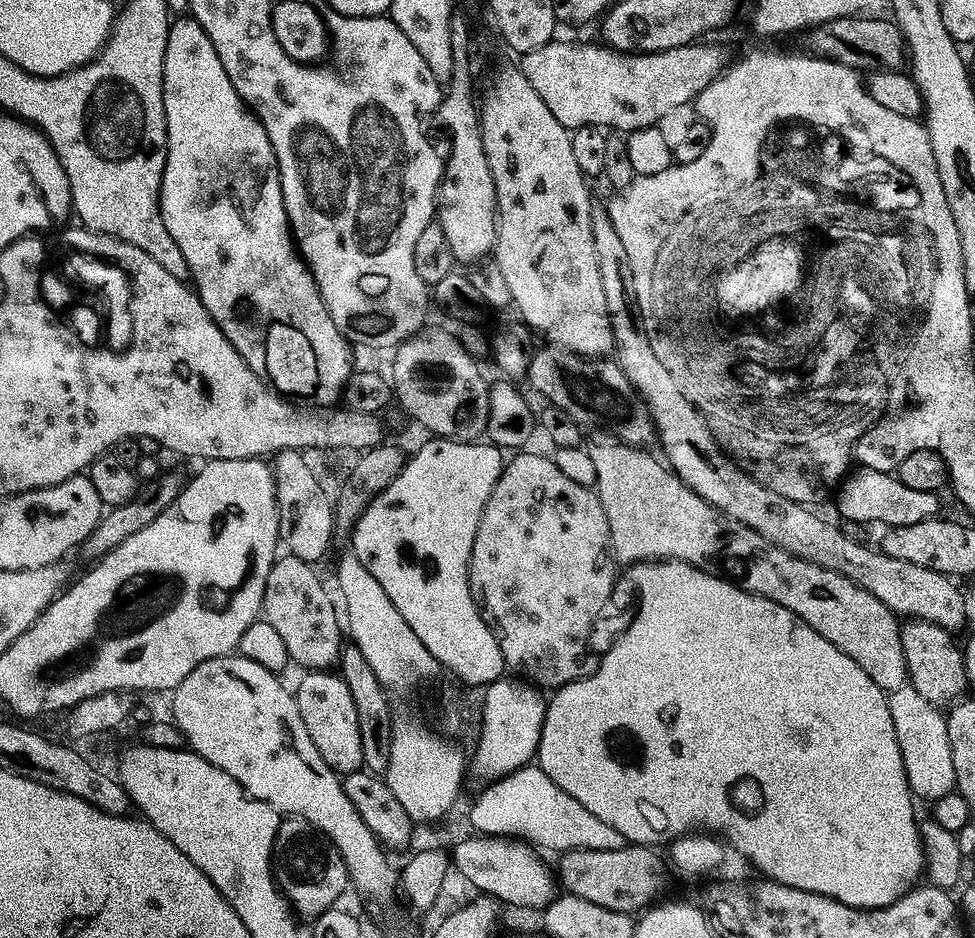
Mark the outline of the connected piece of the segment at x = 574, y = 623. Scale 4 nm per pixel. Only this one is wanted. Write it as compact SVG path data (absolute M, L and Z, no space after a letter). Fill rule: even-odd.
M528 451L513 455L516 457L505 463L482 510L468 563L468 585L496 634L505 665L541 690L555 690L581 680L596 668L598 656L588 652L588 635L608 599L613 599L618 572L610 555L606 514L595 491L570 482L547 455Z

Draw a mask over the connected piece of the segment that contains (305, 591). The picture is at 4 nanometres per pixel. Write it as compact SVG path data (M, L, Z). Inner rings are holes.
M291 554L281 555L272 564L266 578L262 619L274 626L286 642L288 659L293 665L301 664L304 670L328 670L340 659L342 624L336 621L338 608L332 605L320 576L311 563Z

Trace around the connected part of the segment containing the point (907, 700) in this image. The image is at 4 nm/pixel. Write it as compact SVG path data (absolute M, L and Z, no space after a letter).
M910 686L903 688L894 688L887 693L888 709L890 710L890 718L894 718L894 734L898 734L898 746L900 747L900 757L904 763L906 770L906 784L911 788L913 797L920 796L927 802L935 802L943 798L940 792L946 793L953 791L956 786L954 778L954 762L950 762L950 742L946 734L945 713L941 711L937 705L926 702L926 698L922 698L922 694L918 694L918 690L914 690Z

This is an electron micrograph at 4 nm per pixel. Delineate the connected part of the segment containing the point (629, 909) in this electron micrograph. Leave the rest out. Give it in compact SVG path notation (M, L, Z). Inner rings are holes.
M628 844L618 850L582 850L579 848L573 852L559 853L560 865L557 868L555 866L554 872L558 877L559 887L567 890L571 895L586 898L586 902L594 902L594 906L606 906L606 910L611 912L636 914L647 909L664 888L664 864L652 852L655 851L651 847L642 844Z

